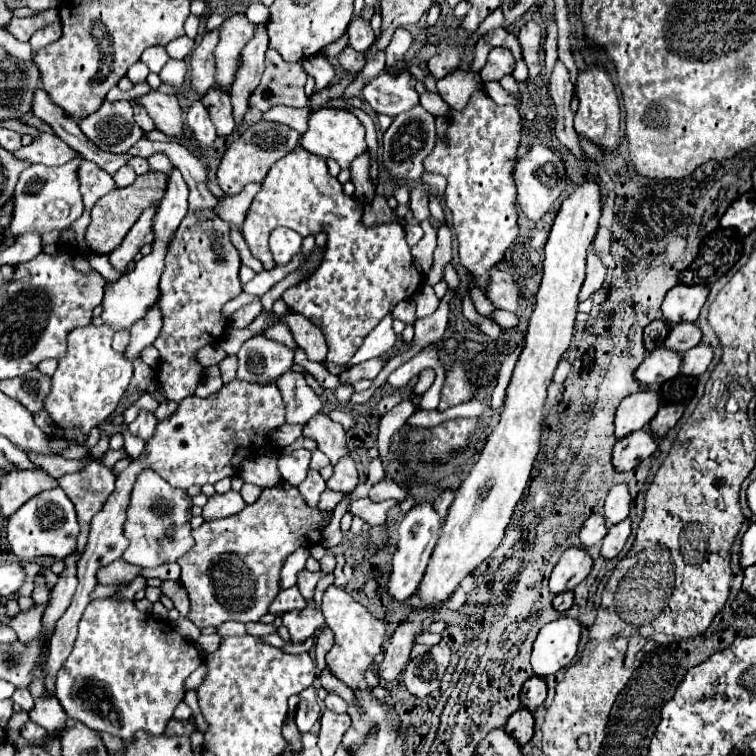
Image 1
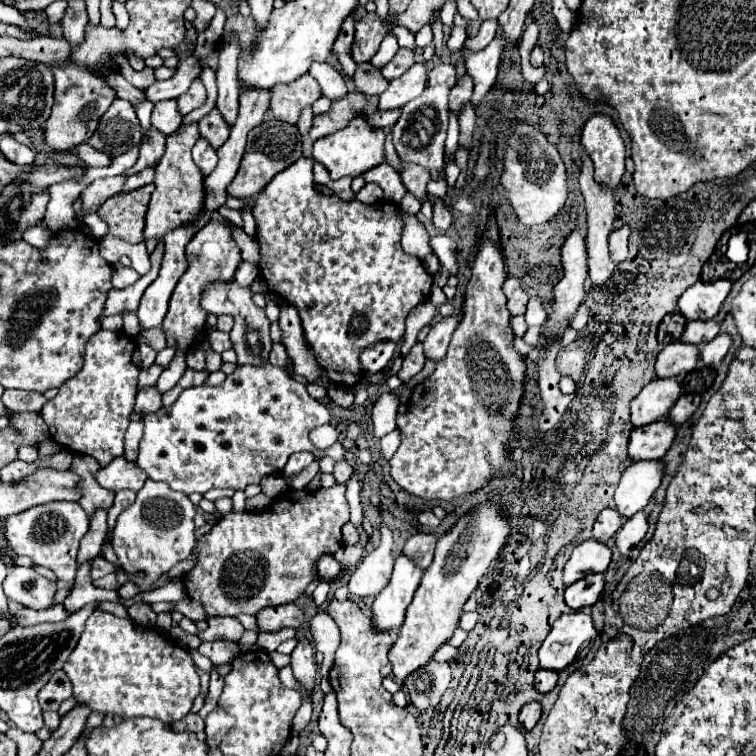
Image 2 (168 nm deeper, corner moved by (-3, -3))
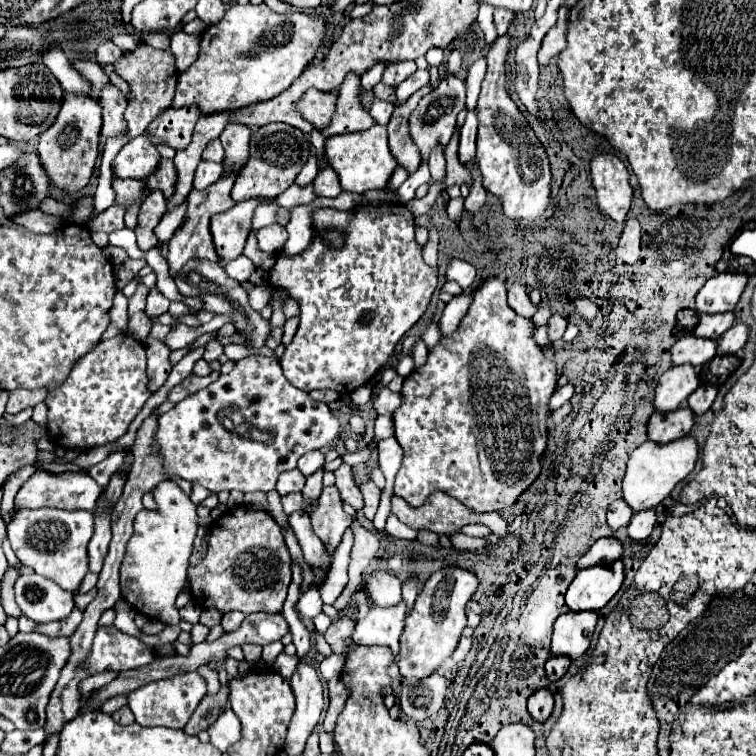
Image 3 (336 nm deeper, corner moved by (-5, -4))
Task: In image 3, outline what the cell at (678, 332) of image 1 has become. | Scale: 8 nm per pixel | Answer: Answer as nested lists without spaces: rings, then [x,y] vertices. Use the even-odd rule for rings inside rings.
[[[718,313],[718,315],[702,315],[700,323],[694,329],[694,335],[706,339],[720,339],[732,325],[736,317],[734,313]]]

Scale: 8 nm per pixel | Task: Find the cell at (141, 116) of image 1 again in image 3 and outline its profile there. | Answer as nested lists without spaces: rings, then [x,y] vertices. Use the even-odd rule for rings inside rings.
[[[162,159],[160,167],[156,169],[156,175],[150,175],[148,181],[150,189],[160,189],[164,193],[164,197],[172,197],[174,189],[176,189],[176,167],[170,159]]]

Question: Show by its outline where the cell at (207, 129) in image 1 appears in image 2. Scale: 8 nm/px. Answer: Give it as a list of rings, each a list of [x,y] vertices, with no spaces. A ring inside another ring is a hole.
[[[198,138],[198,142],[192,148],[192,154],[194,154],[194,162],[202,170],[202,174],[210,174],[214,170],[218,158],[216,158],[216,150],[206,142],[206,138]]]

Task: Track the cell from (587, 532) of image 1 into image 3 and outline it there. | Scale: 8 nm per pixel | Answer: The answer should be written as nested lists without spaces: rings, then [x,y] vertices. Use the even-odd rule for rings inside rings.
[[[618,499],[608,507],[608,515],[606,517],[608,517],[608,525],[616,531],[616,529],[628,525],[632,515],[634,515],[634,511],[628,507],[628,503],[624,503],[624,499]]]

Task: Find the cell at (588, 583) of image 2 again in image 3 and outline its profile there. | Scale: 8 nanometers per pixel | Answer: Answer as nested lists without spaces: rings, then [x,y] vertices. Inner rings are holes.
[[[616,559],[614,563],[604,563],[604,565],[592,565],[586,569],[580,569],[574,581],[570,583],[566,591],[566,605],[572,611],[598,611],[602,609],[622,587],[624,583],[624,563],[622,559]]]

